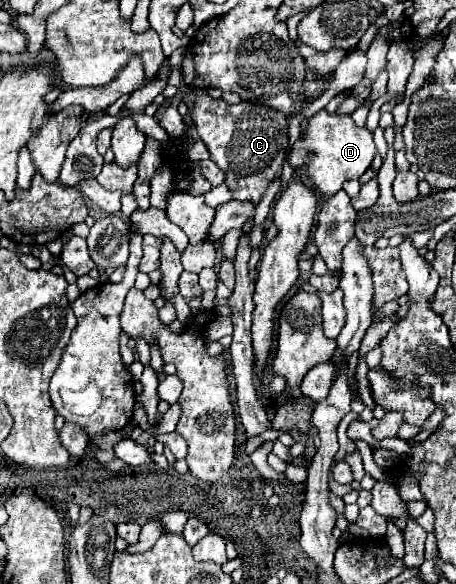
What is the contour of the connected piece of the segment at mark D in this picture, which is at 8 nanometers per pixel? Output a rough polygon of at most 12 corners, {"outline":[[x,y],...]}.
{"outline":[[321,109],[289,161],[321,193],[359,179],[373,133],[349,113]]}

